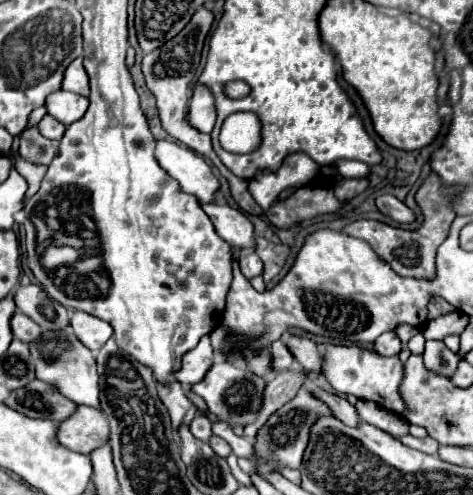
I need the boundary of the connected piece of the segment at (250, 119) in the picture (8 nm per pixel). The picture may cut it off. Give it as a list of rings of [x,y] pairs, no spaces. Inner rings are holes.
[[[252,112],[230,114],[220,130],[220,144],[228,152],[248,154],[260,144],[260,122]]]

